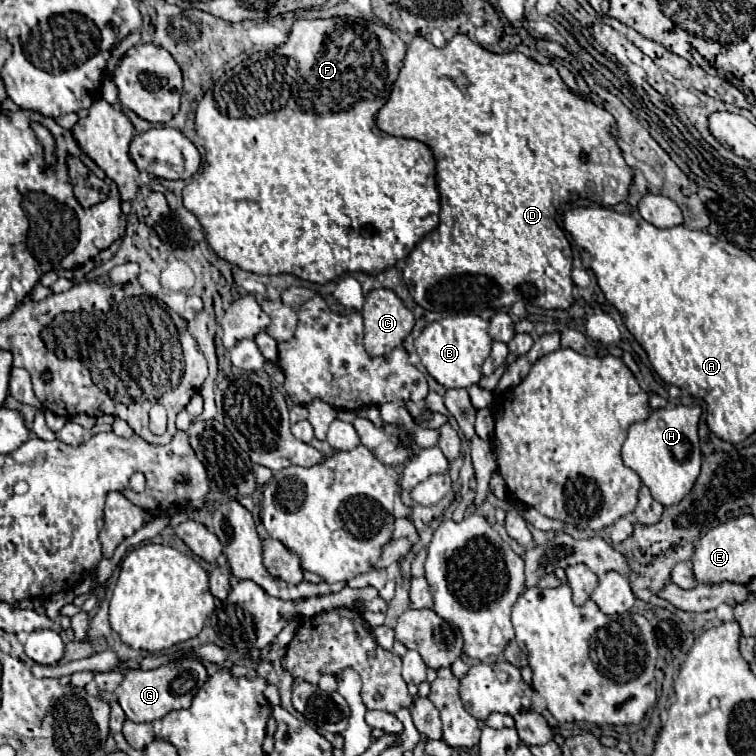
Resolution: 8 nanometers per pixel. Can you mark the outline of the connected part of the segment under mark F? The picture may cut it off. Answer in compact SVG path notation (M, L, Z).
M327 18L327 20L297 20L289 34L289 40L271 50L257 52L243 60L233 70L225 72L209 92L205 92L203 100L195 112L195 130L205 146L205 164L201 174L183 188L183 204L189 212L197 216L201 226L207 232L207 240L219 258L239 266L241 270L253 274L295 274L297 278L311 280L317 284L327 284L339 278L345 272L365 272L379 274L399 260L405 260L411 250L423 240L425 234L439 226L439 190L435 180L435 158L427 144L419 140L397 138L385 134L377 128L375 116L379 108L391 96L395 78L403 66L405 42L397 36L397 32L387 26L363 20L363 18Z

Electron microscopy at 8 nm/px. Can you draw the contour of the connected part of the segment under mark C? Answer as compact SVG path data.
M387 288L371 290L361 314L365 318L365 350L371 358L383 356L401 346L415 324L413 312L393 290Z

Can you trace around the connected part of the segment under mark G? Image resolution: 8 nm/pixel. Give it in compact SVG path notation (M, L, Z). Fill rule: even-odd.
M183 658L179 662L171 662L159 666L155 670L127 670L121 686L115 690L117 702L121 704L125 716L133 722L155 722L161 720L171 710L181 710L191 706L197 690L207 682L207 670L201 662L193 658Z

